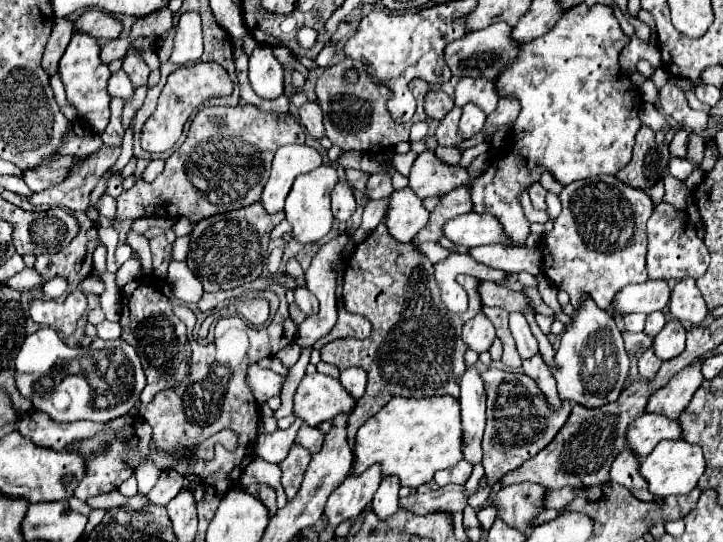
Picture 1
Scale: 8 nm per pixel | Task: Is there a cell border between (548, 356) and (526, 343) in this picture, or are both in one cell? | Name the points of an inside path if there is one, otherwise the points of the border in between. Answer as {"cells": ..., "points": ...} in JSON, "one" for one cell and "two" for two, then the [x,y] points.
{"cells":"two","points":[[521,312],[526,318],[528,325],[530,326],[532,333],[534,334],[534,337],[536,337],[538,341],[540,353]]}

